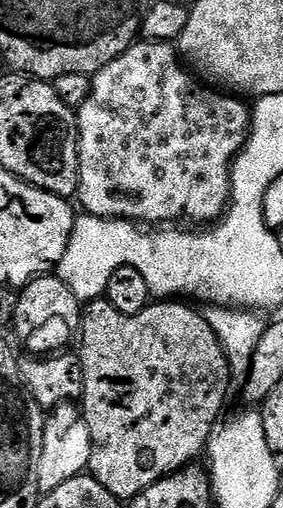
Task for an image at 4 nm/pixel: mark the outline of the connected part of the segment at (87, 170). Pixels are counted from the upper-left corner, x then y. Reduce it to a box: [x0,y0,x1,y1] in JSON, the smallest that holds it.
[78,41,252,224]

